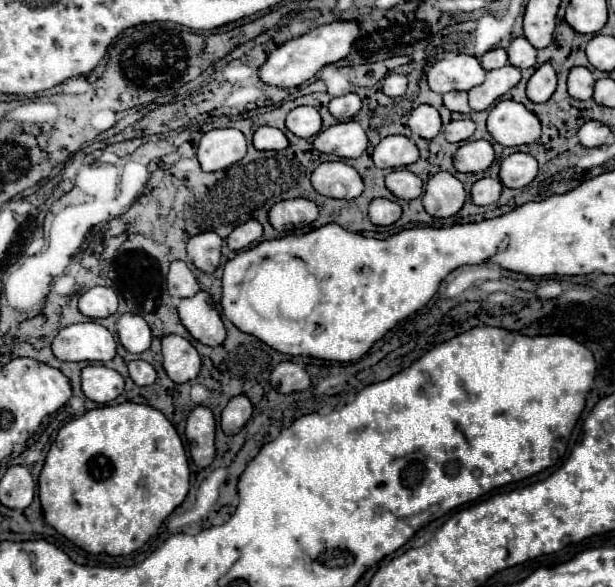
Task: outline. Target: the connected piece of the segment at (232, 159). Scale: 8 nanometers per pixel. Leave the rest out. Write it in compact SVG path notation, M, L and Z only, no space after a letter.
M225 128L209 130L199 142L199 164L205 172L225 170L227 166L239 162L247 152L247 140L243 132Z

